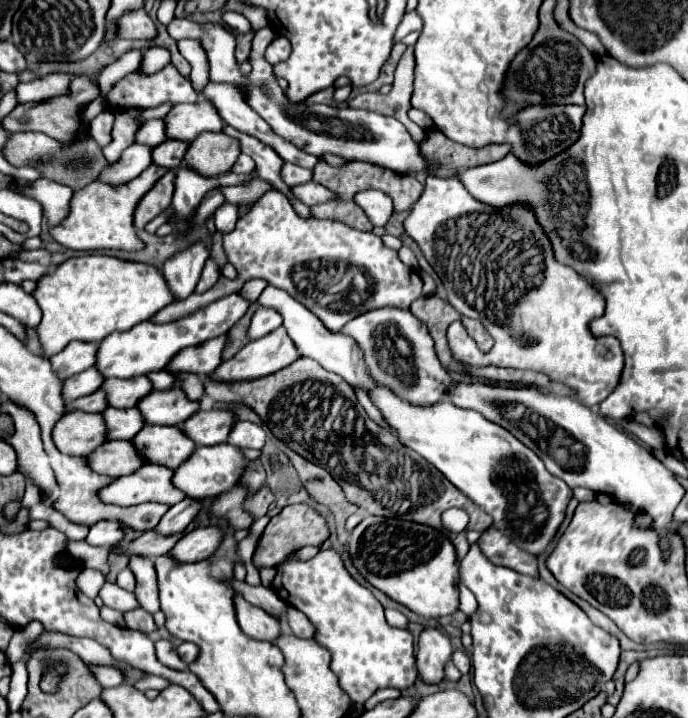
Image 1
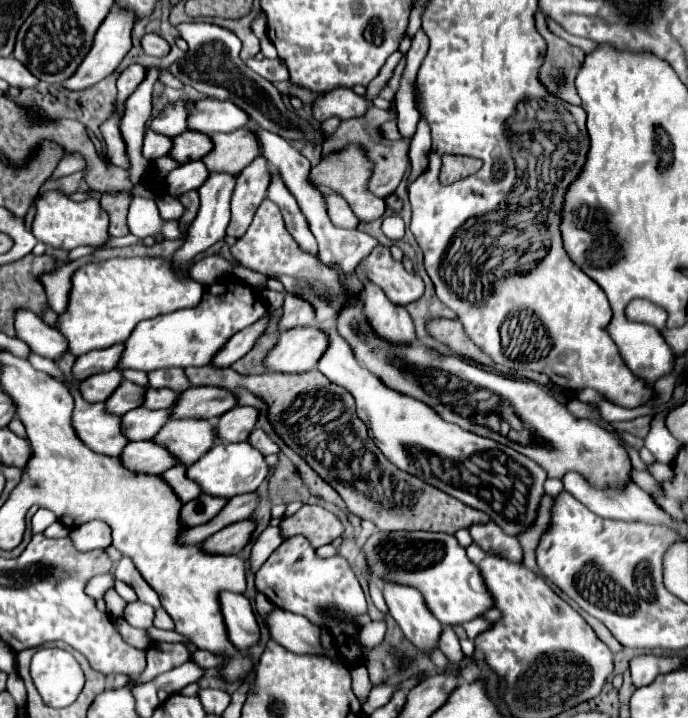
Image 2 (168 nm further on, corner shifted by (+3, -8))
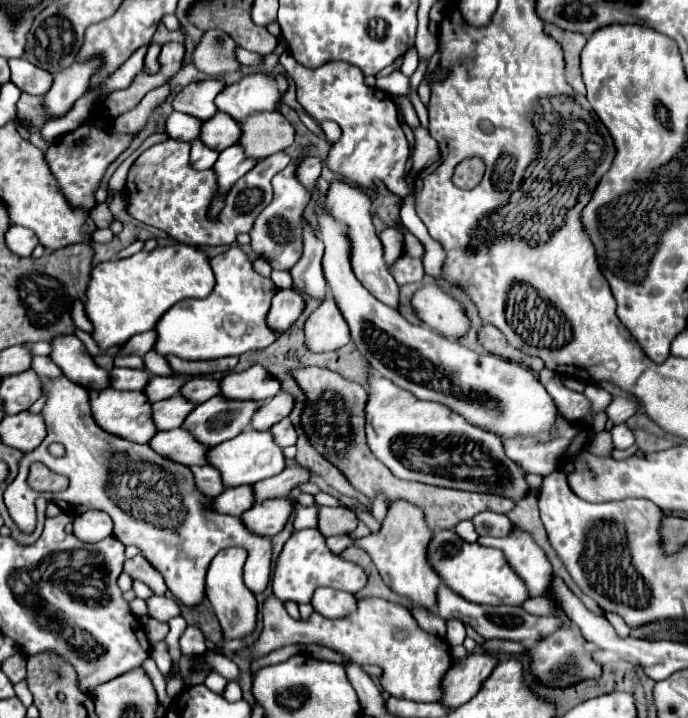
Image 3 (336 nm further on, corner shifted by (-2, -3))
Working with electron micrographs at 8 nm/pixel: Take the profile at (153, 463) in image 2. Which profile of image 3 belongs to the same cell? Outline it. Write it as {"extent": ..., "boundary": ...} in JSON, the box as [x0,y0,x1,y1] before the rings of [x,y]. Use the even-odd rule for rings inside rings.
{"extent":[148,427,206,467],"boundary":[[[182,427],[172,431],[158,431],[148,445],[154,447],[158,455],[166,455],[168,459],[174,459],[176,463],[188,467],[206,463],[206,447],[192,439],[192,435]]]}

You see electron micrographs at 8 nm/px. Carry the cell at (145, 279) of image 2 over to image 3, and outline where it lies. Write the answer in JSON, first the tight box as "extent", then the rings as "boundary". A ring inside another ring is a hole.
{"extent":[84,245,214,351],"boundary":[[[168,245],[168,247],[156,247],[154,251],[140,251],[132,257],[120,259],[120,261],[104,261],[98,263],[90,275],[90,287],[86,289],[86,301],[84,301],[84,309],[86,315],[92,323],[92,339],[98,343],[98,347],[102,351],[122,345],[124,341],[128,341],[132,335],[144,333],[154,329],[156,321],[164,315],[164,311],[168,311],[174,303],[186,299],[186,297],[194,297],[194,299],[204,299],[210,295],[210,291],[214,289],[214,273],[212,267],[208,263],[208,257],[204,255],[202,249],[192,247],[192,245]]]}

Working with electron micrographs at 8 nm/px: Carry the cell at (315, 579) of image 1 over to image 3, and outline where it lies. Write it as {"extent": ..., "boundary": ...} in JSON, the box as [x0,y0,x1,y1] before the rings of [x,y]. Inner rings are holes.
{"extent":[272,529,366,603],"boundary":[[[302,529],[294,533],[282,547],[274,575],[272,575],[272,591],[282,601],[296,601],[296,603],[310,603],[310,597],[316,587],[332,587],[346,593],[358,593],[366,587],[366,573],[360,565],[342,559],[340,555],[334,555],[320,535],[318,529]]]}

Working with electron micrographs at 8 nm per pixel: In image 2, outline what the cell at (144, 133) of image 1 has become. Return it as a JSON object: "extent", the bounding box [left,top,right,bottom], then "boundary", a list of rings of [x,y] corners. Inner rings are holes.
{"extent":[151,98,193,136],"boundary":[[[179,98],[175,102],[169,102],[161,114],[151,122],[151,128],[155,132],[165,132],[167,136],[179,136],[181,132],[187,130],[187,118],[191,114],[193,100],[189,98]]]}

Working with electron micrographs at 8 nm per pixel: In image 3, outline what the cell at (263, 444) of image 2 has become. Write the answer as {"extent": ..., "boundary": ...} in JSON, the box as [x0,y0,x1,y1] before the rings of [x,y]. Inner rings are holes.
{"extent":[270,419,296,447],"boundary":[[[288,419],[278,421],[274,427],[270,427],[270,431],[274,435],[274,441],[280,447],[288,447],[288,445],[296,443],[296,431],[294,431],[294,427],[292,427],[292,423]]]}

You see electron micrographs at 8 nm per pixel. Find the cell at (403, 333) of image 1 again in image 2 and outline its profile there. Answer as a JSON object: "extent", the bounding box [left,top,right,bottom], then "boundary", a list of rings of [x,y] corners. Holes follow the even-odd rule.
{"extent":[363,280,415,342],"boundary":[[[363,280],[365,284],[365,314],[369,316],[369,324],[383,340],[397,342],[415,342],[415,326],[409,312],[403,306],[393,304],[385,292],[373,284],[371,280]]]}

